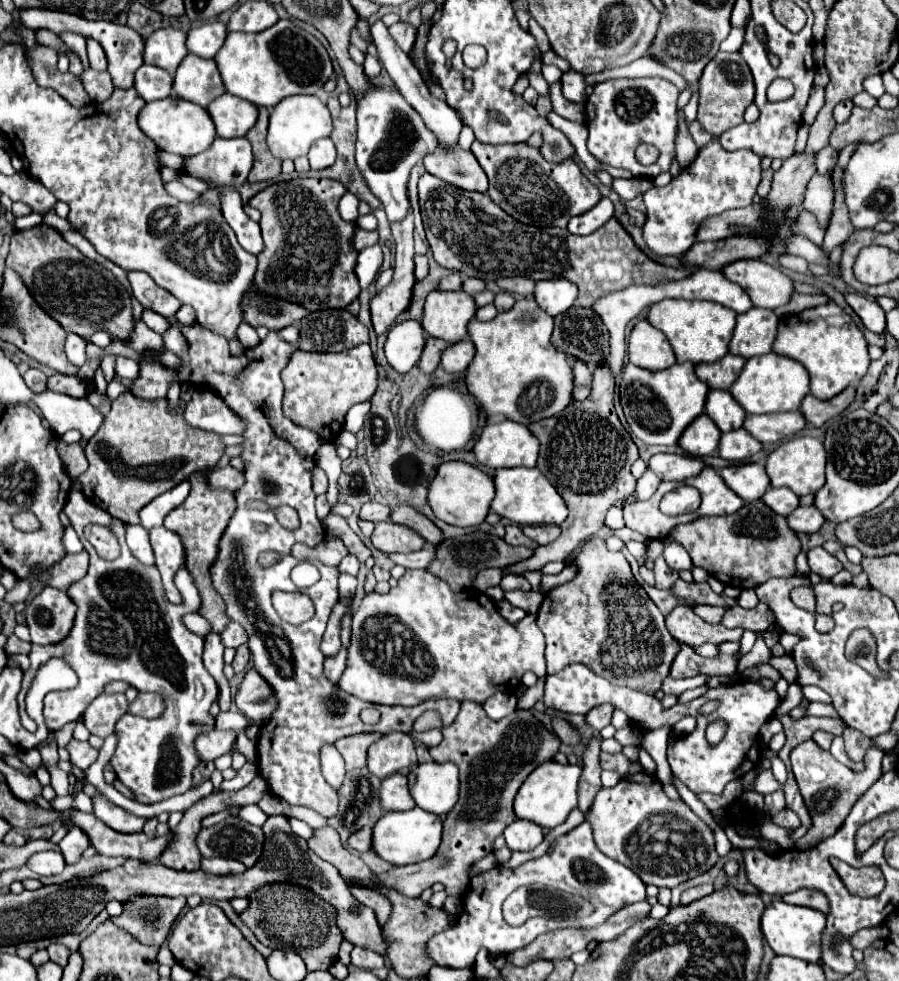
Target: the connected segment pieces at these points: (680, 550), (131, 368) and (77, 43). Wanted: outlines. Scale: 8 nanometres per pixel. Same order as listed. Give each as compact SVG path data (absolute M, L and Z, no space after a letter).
M665 538L665 552L663 552L663 558L667 562L667 566L675 572L681 572L681 570L691 570L693 568L693 562L687 554L687 550L677 544L677 542L671 542L669 538Z
M117 356L115 361L115 374L121 380L131 381L137 378L139 365L132 359Z
M63 32L61 40L67 44L67 48L77 54L81 58L83 68L89 68L89 60L87 60L87 52L85 52L85 38L81 34L71 34L71 32Z

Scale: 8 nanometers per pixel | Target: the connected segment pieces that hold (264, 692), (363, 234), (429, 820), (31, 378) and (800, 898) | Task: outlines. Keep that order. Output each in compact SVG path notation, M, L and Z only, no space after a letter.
M251 668L235 696L235 704L241 714L245 714L255 724L265 724L269 716L273 716L273 708L277 706L277 700L273 700L273 688L257 676L257 670Z
M355 228L355 238L353 238L353 244L357 250L363 250L367 246L373 246L377 244L379 236L377 236L377 230L373 232L367 232L367 230L361 230L361 228Z
M415 806L413 810L405 812L387 812L381 820L377 820L377 824L373 826L371 850L393 866L407 866L431 858L437 852L439 842L441 842L441 818Z
M29 368L25 374L23 374L23 380L29 384L29 388L33 388L35 392L43 392L47 387L47 376L37 370L37 368Z
M801 888L801 890L795 890L795 892L789 892L789 894L781 896L781 900L787 902L787 904L797 904L797 906L807 906L807 908L819 910L825 916L829 914L829 900L825 900L825 894L817 892L817 890Z

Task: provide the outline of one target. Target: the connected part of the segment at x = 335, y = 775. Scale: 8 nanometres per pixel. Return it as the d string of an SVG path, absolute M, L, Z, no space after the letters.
M327 744L325 748L321 748L321 772L333 788L339 788L339 784L343 782L345 762L341 760L341 754L337 752L335 744Z

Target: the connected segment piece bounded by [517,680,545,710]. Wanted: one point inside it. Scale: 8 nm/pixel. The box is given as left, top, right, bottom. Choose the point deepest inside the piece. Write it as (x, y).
(533, 694)

